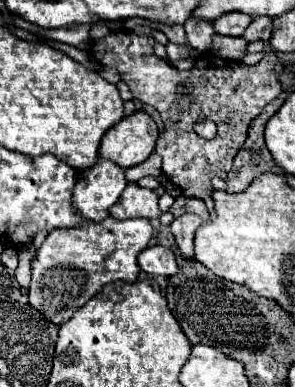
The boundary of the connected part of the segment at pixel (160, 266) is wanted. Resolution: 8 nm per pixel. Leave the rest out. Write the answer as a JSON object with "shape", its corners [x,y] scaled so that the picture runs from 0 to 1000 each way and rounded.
{"shape":[[[508,636],[508,641],[481,646],[481,656],[468,667],[468,682],[502,708],[590,713],[597,698],[603,698],[597,661],[576,646],[549,641],[549,636]]]}

